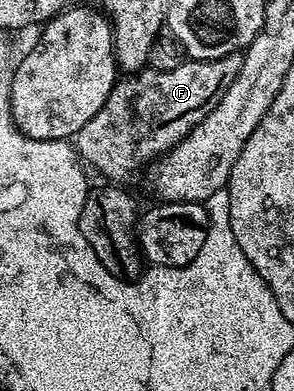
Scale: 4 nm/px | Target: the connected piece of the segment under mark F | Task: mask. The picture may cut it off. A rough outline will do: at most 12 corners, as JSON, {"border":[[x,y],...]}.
{"border":[[240,52],[118,80],[76,133],[101,173],[148,166],[215,111]]}

